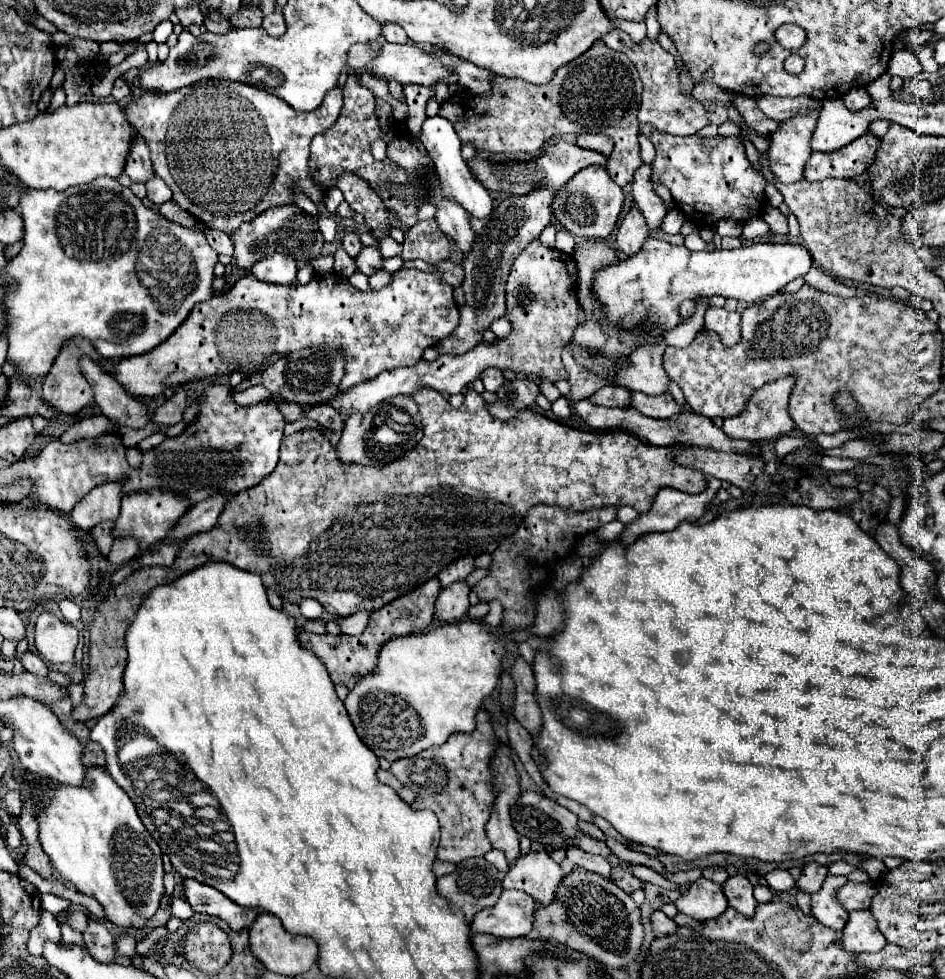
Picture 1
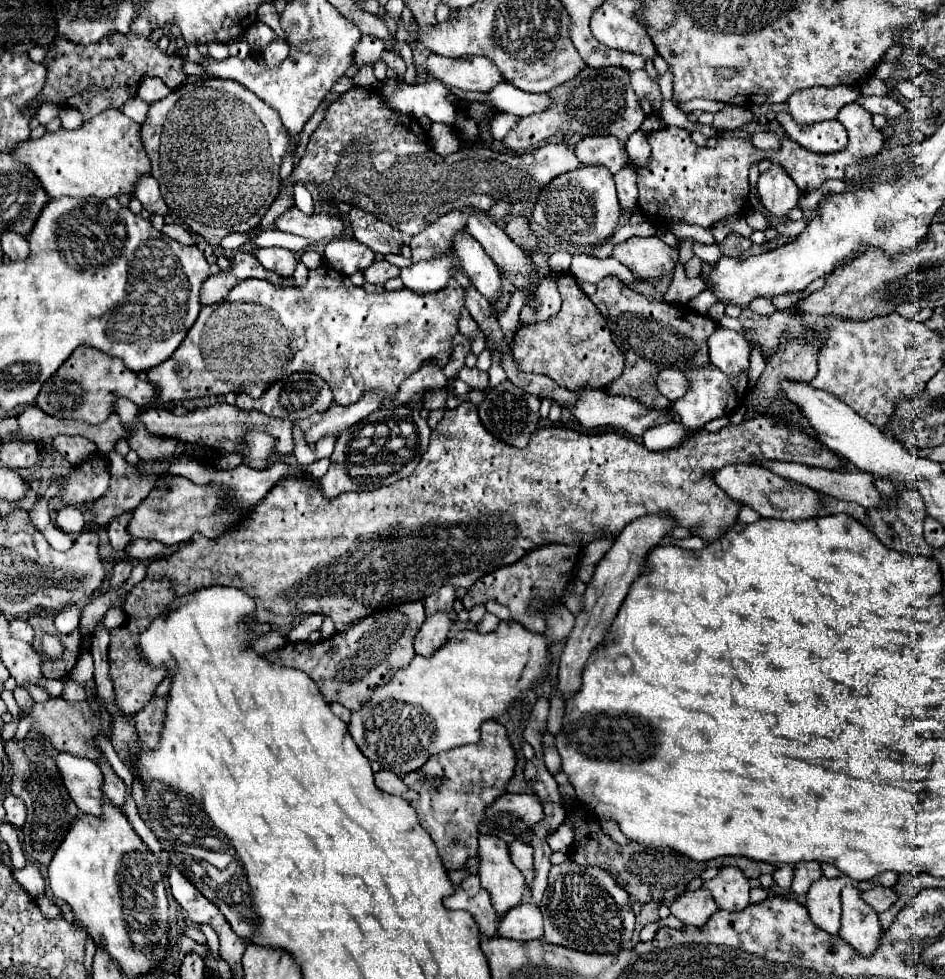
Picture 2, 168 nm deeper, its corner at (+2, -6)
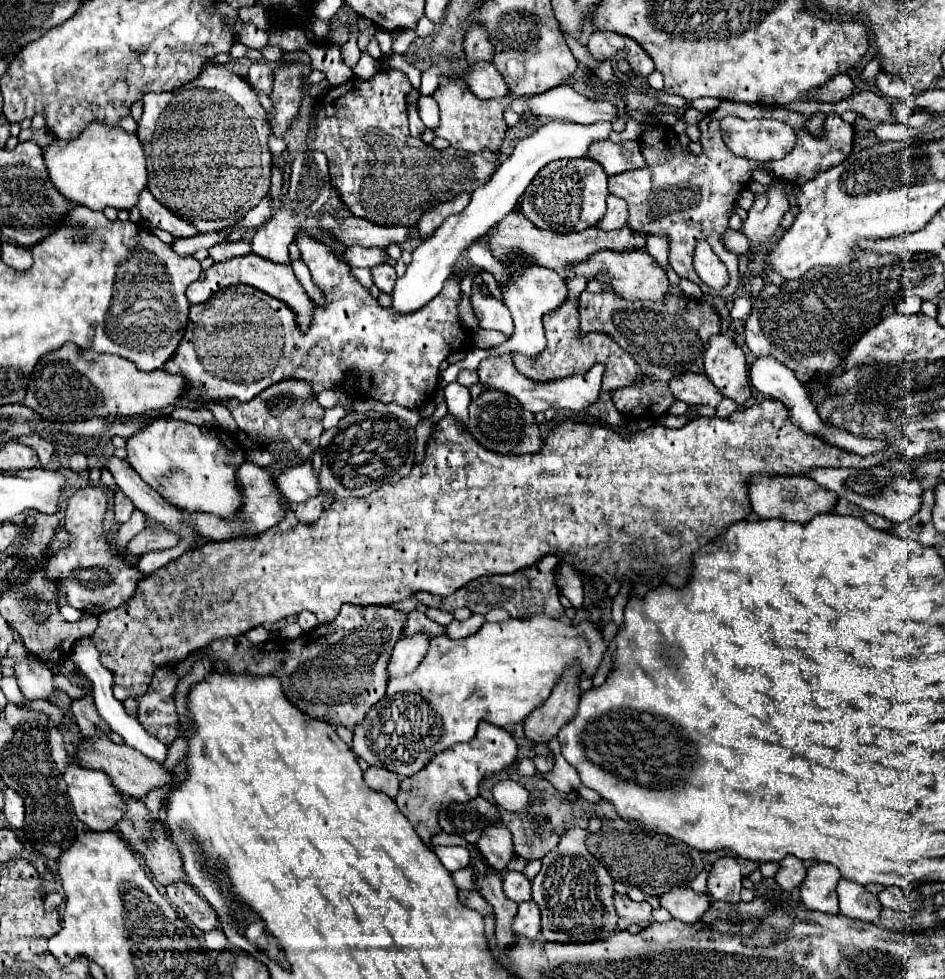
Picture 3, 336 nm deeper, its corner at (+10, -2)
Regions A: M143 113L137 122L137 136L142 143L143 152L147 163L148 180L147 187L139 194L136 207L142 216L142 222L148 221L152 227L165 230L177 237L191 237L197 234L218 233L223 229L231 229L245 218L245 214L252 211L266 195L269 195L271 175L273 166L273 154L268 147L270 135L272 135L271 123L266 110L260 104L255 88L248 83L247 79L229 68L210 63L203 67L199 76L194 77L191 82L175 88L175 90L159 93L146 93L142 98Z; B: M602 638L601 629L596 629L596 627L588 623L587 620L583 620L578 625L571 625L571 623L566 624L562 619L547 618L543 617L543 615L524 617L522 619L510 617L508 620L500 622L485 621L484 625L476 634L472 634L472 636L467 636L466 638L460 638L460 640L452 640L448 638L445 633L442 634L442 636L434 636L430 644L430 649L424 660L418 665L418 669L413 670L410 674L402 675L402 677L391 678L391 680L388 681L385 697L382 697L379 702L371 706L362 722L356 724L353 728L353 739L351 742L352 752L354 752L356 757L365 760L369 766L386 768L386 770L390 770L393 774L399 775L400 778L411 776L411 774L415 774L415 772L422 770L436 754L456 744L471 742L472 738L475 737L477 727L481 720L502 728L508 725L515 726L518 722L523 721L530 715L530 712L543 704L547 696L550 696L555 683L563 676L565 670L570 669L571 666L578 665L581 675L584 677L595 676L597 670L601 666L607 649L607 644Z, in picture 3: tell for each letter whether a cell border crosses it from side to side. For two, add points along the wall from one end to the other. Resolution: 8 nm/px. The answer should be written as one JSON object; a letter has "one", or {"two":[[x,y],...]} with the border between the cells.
{"A":{"two":[[147,187],[166,208],[188,222],[199,233]]},"B":"one"}

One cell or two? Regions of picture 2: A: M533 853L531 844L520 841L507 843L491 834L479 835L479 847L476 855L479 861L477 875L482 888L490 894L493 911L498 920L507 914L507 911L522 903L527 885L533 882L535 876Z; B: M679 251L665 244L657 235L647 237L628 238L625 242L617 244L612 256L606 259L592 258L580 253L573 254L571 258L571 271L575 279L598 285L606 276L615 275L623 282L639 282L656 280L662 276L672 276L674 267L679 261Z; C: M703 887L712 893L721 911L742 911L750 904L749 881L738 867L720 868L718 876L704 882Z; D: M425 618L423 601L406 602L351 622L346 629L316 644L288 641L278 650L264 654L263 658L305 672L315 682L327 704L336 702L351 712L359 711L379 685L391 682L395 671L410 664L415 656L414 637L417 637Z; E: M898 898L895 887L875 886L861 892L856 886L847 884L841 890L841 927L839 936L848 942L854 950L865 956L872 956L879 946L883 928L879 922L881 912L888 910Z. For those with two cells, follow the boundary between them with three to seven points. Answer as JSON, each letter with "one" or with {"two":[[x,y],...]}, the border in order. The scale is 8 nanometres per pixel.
{"A":{"two":[[507,843],[509,858],[522,874],[526,885]]},"B":{"two":[[611,257],[614,257],[623,264],[638,281]]},"C":"one","D":"one","E":{"two":[[861,892],[861,897],[878,915]]}}

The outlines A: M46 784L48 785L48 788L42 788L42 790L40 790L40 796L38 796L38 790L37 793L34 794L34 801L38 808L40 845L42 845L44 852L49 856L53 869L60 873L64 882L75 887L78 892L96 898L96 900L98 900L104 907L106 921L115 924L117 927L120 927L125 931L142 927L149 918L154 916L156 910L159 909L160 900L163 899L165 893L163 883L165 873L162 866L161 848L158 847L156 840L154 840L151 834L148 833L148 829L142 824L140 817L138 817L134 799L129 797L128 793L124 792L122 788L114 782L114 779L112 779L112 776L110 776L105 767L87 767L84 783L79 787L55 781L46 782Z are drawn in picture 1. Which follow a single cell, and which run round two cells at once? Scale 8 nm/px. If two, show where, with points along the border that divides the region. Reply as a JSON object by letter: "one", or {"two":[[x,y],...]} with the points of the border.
{"A":"one"}

